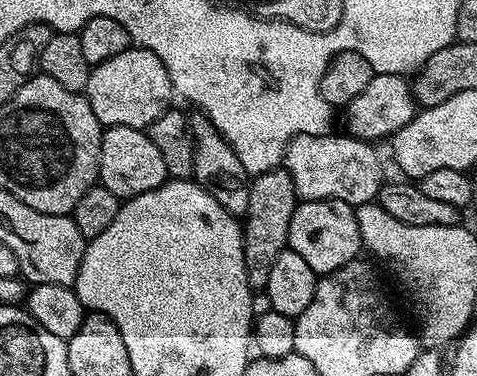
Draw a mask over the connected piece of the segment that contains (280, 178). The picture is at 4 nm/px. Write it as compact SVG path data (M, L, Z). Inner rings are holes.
M284 167L273 168L269 172L252 177L249 186L249 205L243 217L245 269L250 288L263 290L267 286L271 266L275 266L275 258L279 258L279 254L289 243L291 218L298 203L295 182L291 182L291 174L285 171Z

